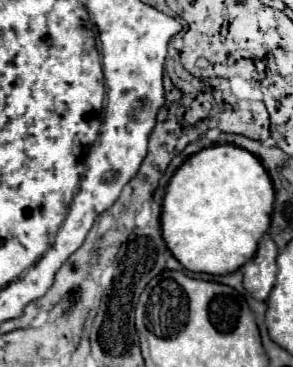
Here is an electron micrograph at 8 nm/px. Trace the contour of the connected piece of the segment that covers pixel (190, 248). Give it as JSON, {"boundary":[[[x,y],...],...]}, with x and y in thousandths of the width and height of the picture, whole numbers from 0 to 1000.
{"boundary":[[[734,395],[700,401],[679,417],[652,422],[584,482],[570,504],[570,526],[556,542],[556,651],[590,689],[590,700],[645,738],[666,744],[720,744],[720,749],[775,749],[809,738],[843,706],[857,706],[877,684],[877,662],[891,640],[918,624],[925,575],[932,575],[932,499],[911,477],[904,455],[884,444],[870,422],[829,411],[829,401],[802,395]]]}

